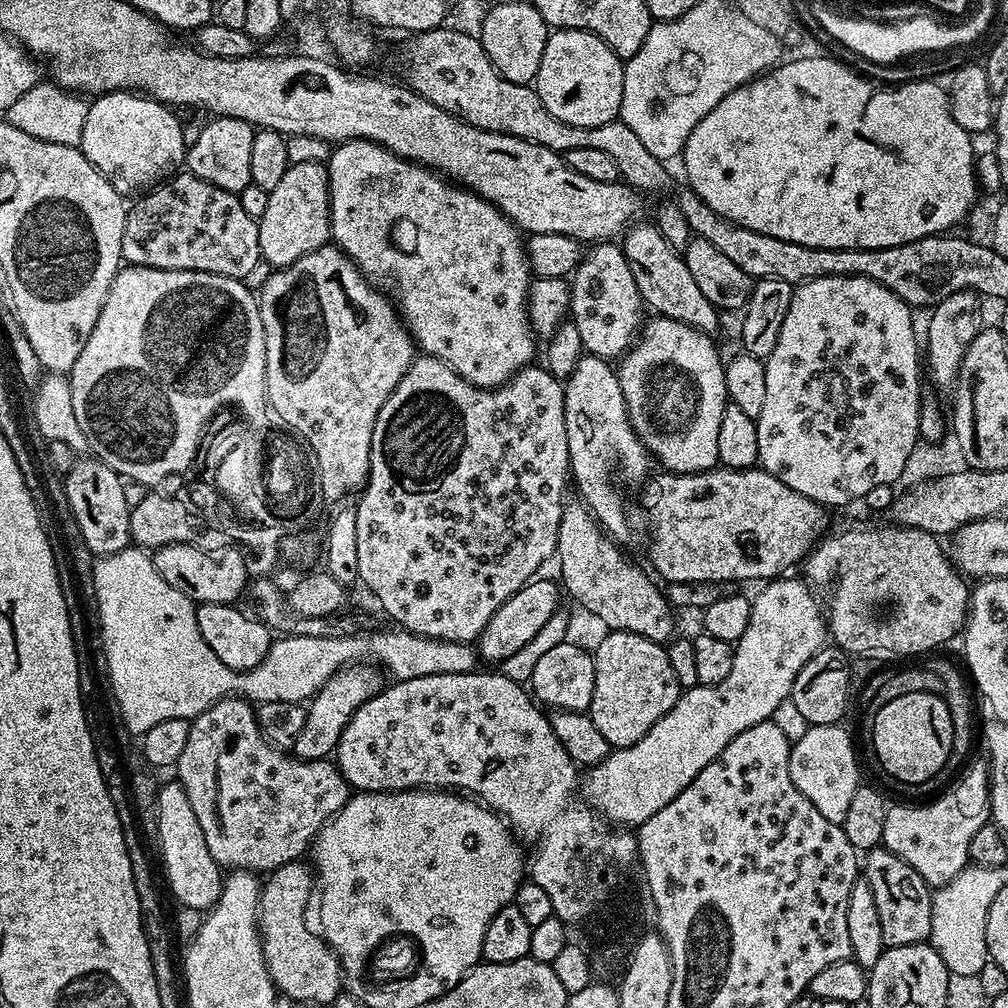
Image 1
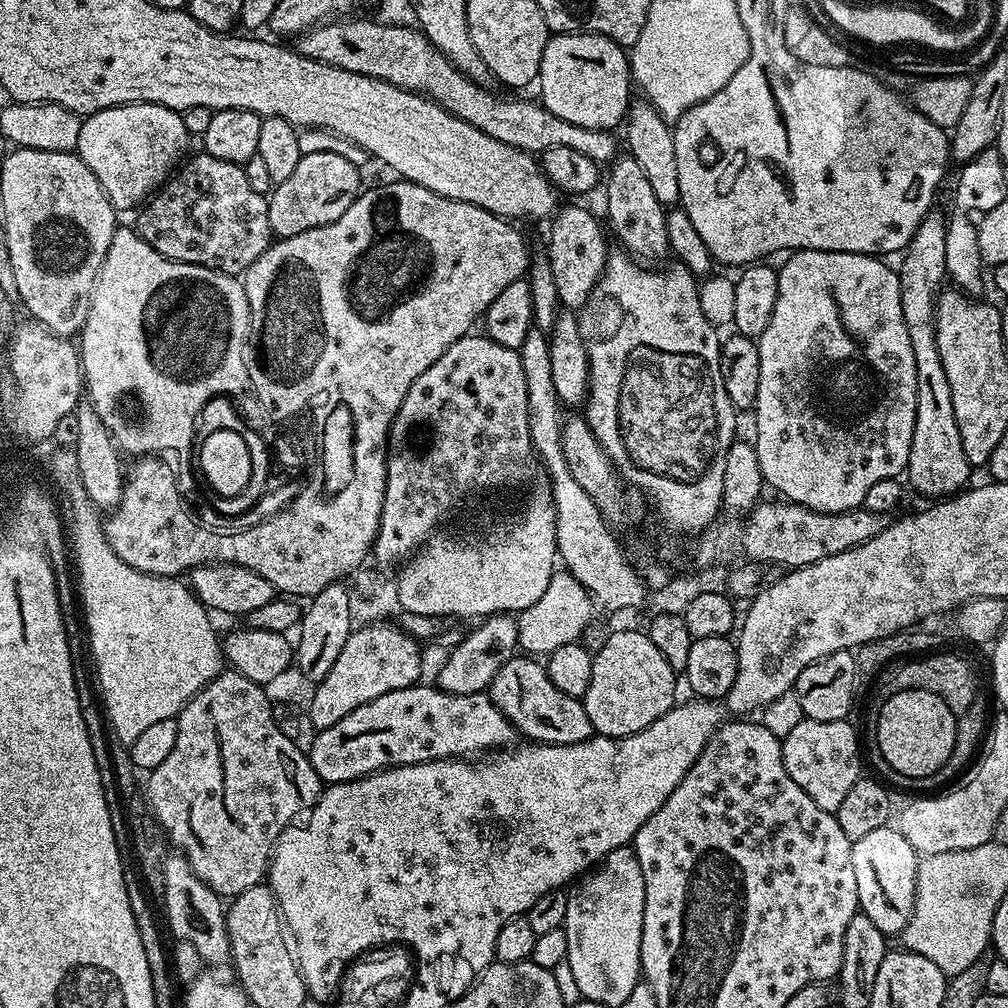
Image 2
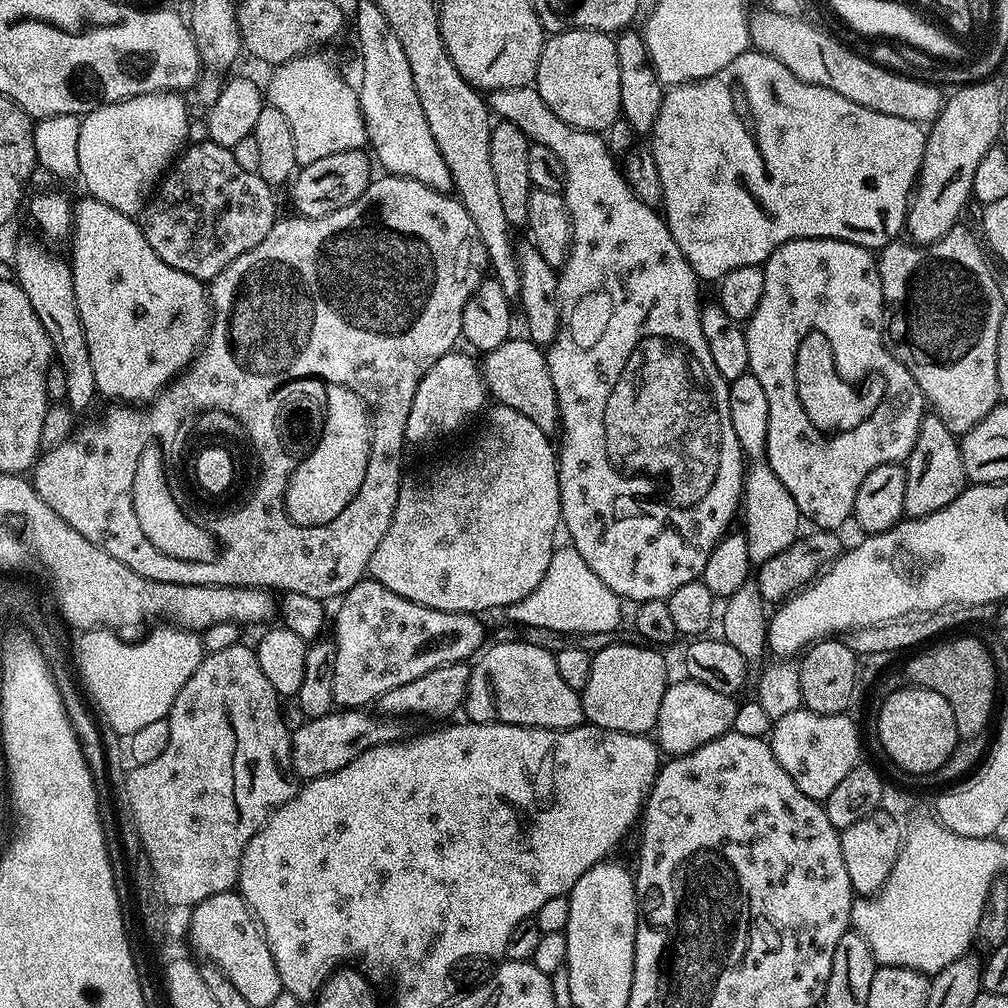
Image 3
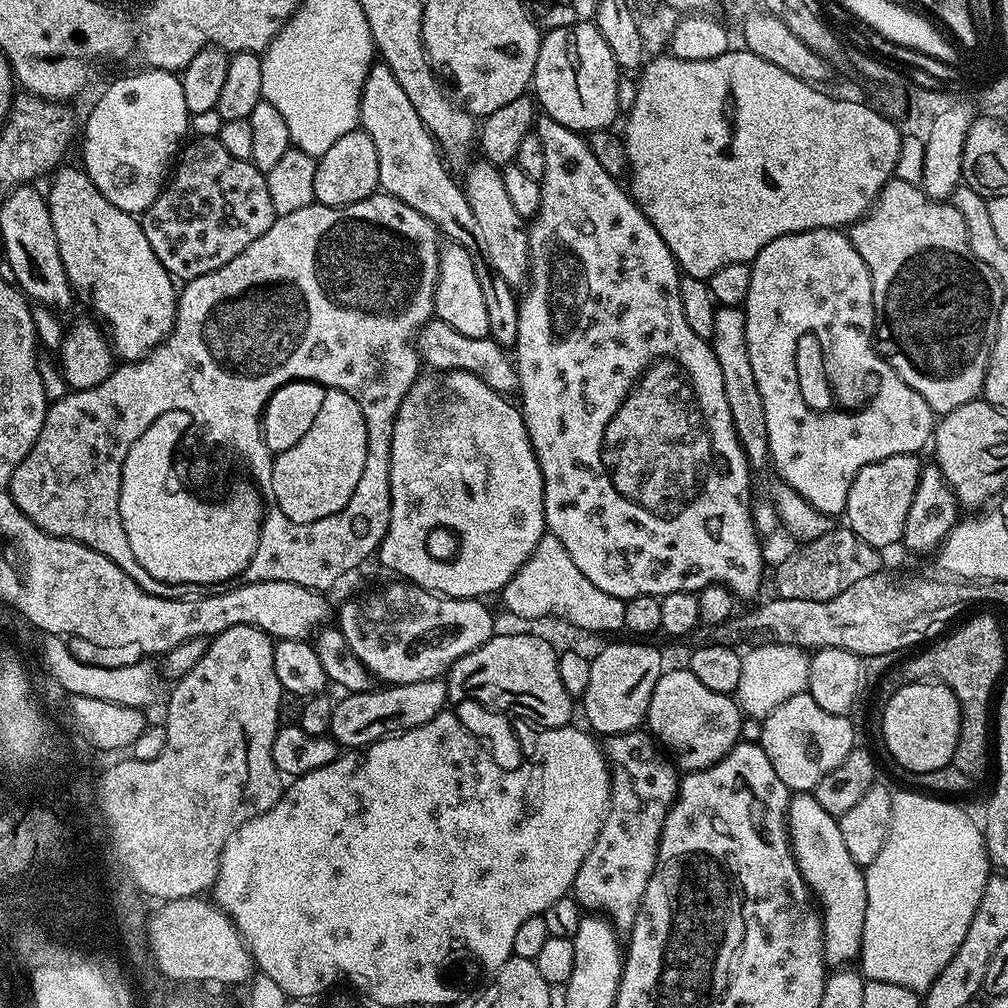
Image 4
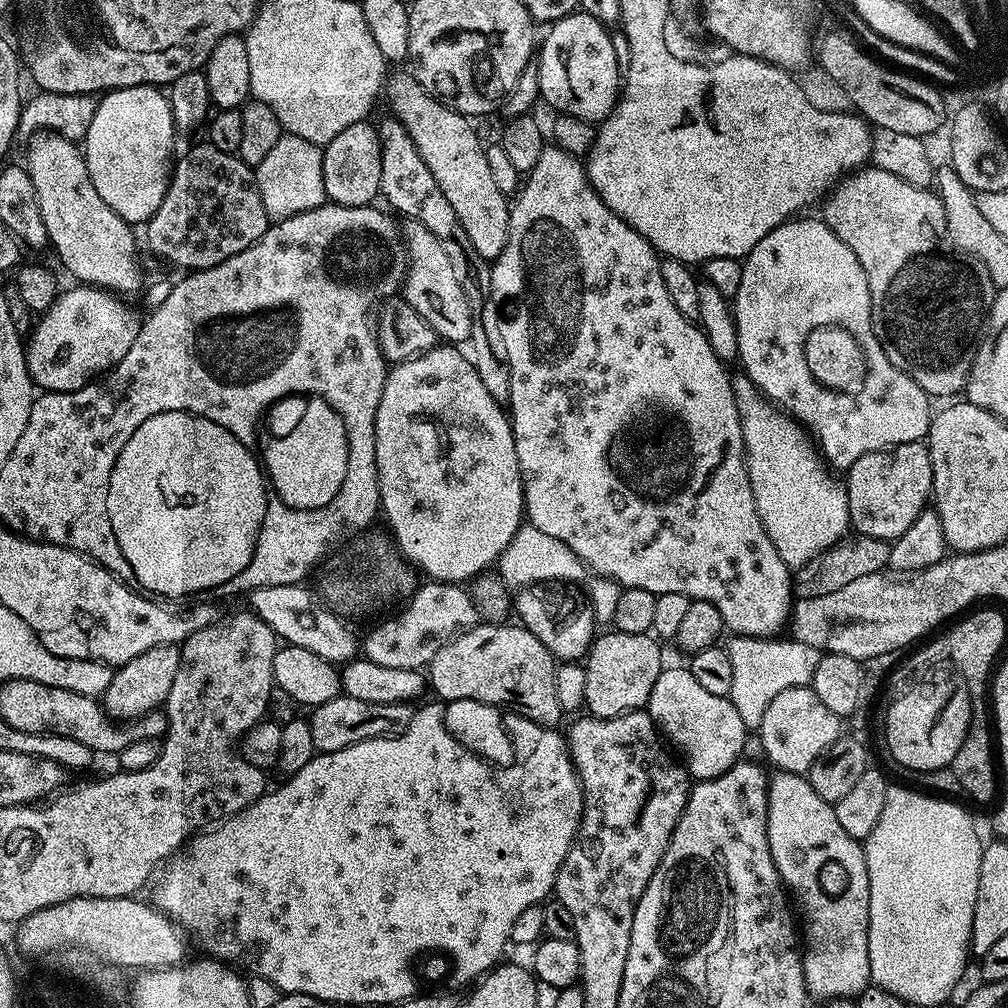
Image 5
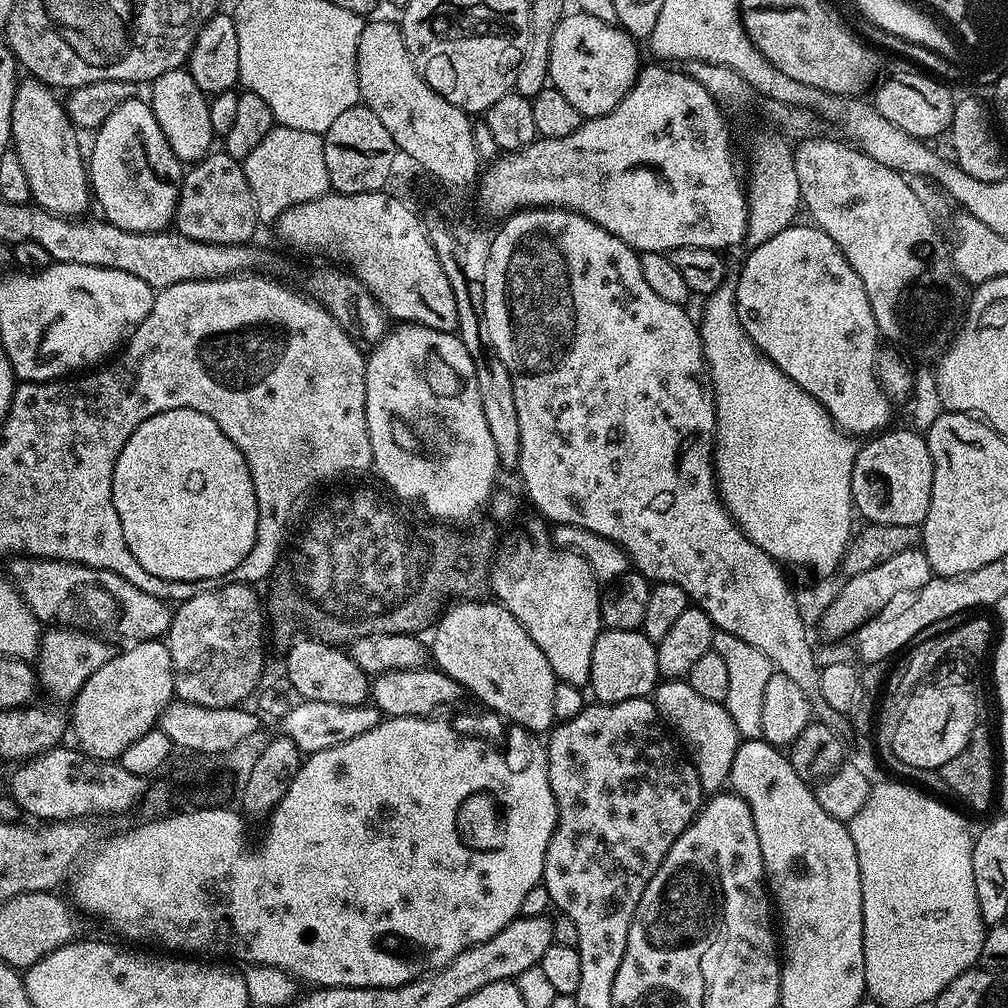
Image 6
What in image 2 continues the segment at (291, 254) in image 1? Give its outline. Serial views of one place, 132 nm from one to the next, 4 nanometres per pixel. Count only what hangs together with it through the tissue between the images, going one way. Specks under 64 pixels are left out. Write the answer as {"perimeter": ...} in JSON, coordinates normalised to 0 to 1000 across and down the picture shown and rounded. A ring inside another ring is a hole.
{"perimeter":[[[320,151],[319,153],[301,153],[295,167],[289,171],[284,181],[273,184],[266,194],[266,211],[271,235],[281,236],[300,232],[305,226],[323,224],[353,199],[359,189],[358,168],[351,161],[339,157],[339,153]]]}

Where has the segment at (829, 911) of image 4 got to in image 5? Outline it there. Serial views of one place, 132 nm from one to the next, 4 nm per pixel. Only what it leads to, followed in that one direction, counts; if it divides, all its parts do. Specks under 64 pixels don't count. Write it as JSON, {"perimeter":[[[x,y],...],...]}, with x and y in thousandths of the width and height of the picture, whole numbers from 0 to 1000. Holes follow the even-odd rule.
{"perimeter":[[[773,764],[767,767],[766,775],[761,775],[760,778],[762,843],[792,906],[792,917],[796,922],[797,979],[805,991],[807,988],[814,994],[848,990],[863,979],[865,971],[861,945],[863,883],[856,836],[839,827],[839,823],[835,823],[828,801],[812,788],[808,788],[808,780],[804,780],[804,776],[797,769]]]}

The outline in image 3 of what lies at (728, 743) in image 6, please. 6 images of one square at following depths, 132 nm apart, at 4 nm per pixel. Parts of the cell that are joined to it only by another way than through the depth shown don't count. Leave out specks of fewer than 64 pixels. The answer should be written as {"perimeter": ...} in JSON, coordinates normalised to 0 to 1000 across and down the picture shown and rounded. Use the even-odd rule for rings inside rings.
{"perimeter":[[[682,673],[676,675],[677,677],[668,676],[658,689],[657,700],[653,704],[653,716],[649,723],[655,744],[666,751],[679,750],[725,725],[732,710],[729,691],[718,689]]]}

